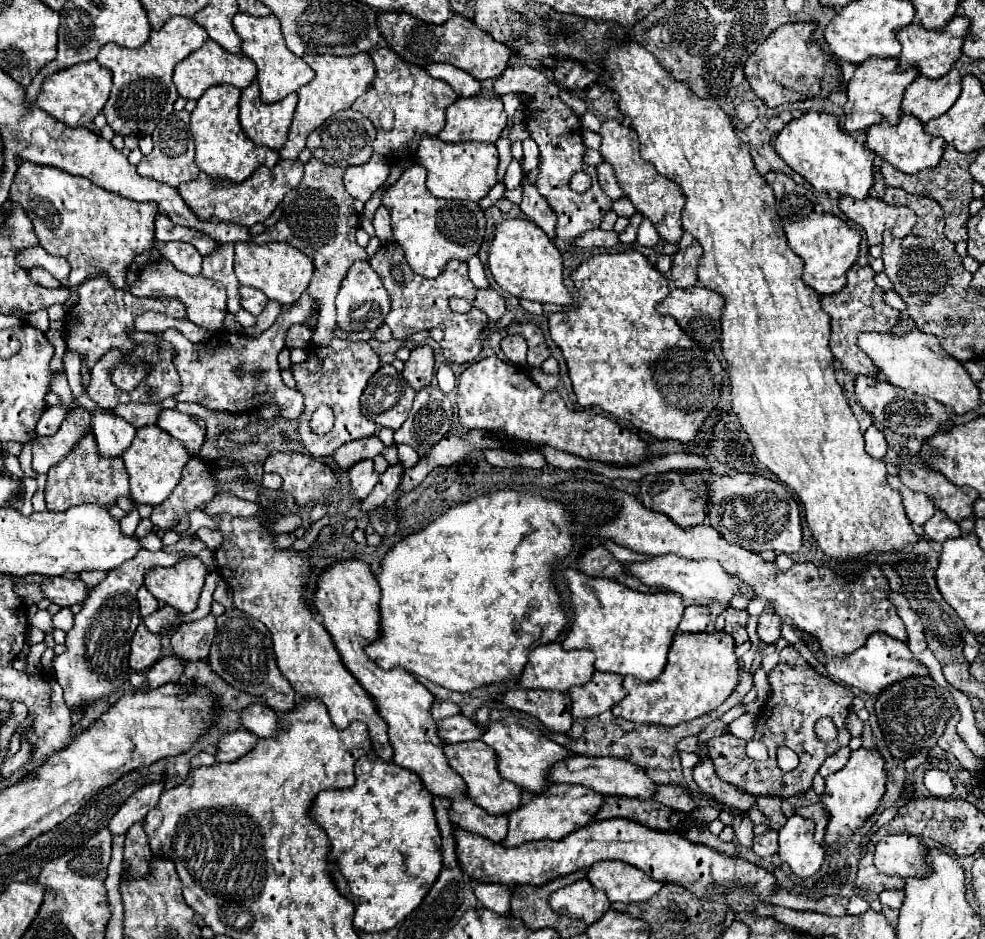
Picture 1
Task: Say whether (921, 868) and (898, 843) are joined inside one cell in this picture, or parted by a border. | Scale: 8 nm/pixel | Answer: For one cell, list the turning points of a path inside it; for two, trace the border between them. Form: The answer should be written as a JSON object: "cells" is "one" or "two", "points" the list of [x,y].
{"cells":"one","points":[[914,853]]}

